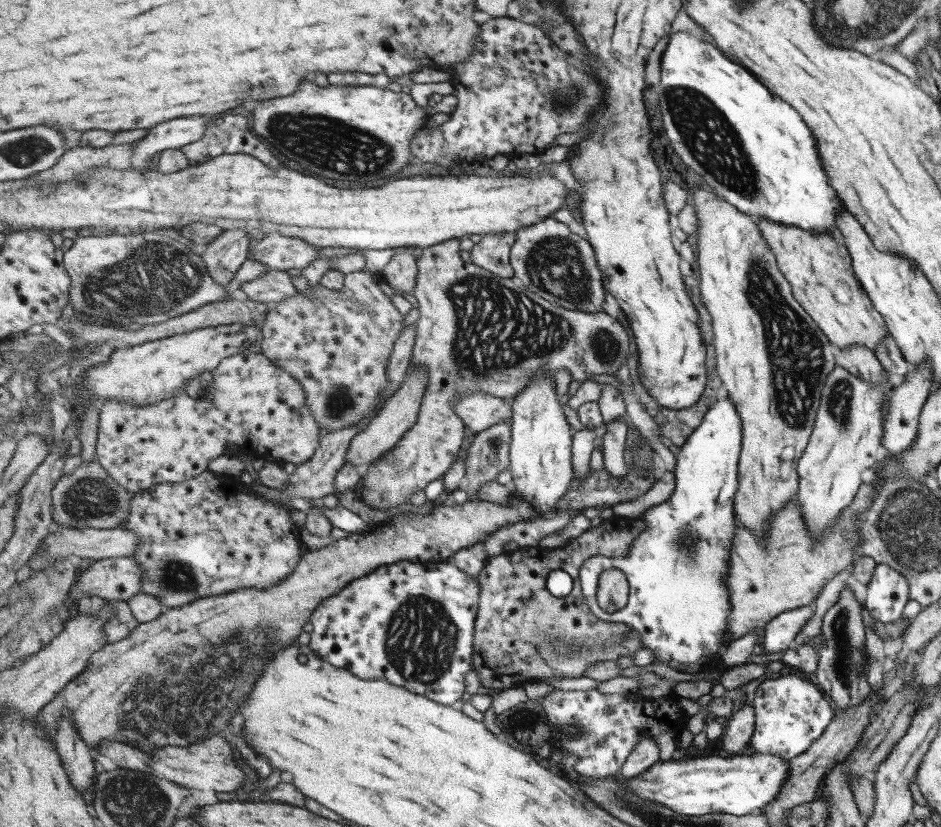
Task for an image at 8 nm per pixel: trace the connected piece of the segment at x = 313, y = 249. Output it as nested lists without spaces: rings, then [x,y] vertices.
[[[270,232],[269,234],[265,233],[265,237],[257,242],[253,247],[253,250],[250,250],[250,258],[251,260],[261,262],[261,264],[269,270],[279,270],[283,272],[291,269],[302,270],[309,266],[313,260],[319,258],[317,252],[322,248],[323,246],[315,246],[302,238],[295,238],[294,236],[285,236],[284,234]]]

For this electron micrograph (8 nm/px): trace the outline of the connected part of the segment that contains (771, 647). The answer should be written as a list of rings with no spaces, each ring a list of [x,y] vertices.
[[[813,603],[800,606],[787,612],[781,612],[764,624],[763,636],[761,636],[760,653],[773,654],[779,650],[785,650],[792,646],[794,636],[799,632],[801,626],[813,615]]]

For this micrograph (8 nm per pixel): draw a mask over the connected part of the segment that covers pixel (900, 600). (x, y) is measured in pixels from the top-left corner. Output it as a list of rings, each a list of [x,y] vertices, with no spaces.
[[[877,563],[866,584],[864,607],[875,621],[896,621],[908,600],[908,590],[908,582],[899,571],[886,564]]]

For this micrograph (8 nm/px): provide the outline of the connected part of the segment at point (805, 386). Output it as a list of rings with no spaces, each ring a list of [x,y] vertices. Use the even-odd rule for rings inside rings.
[[[695,186],[691,191],[688,191],[688,189],[685,189],[685,191],[687,203],[692,203],[696,216],[695,238],[697,239],[697,244],[695,244],[695,248],[697,248],[697,259],[695,259],[695,262],[697,262],[697,268],[699,269],[699,296],[711,317],[715,368],[717,376],[725,385],[725,390],[729,400],[731,400],[731,404],[733,404],[733,408],[735,408],[735,412],[737,412],[741,419],[740,453],[738,454],[737,461],[737,488],[733,501],[734,512],[743,526],[746,526],[760,541],[764,541],[766,520],[770,517],[770,514],[780,509],[787,500],[793,499],[797,492],[798,476],[796,464],[803,449],[806,447],[810,432],[812,431],[814,418],[820,402],[820,388],[823,386],[825,377],[836,364],[834,352],[838,348],[827,340],[819,331],[813,319],[793,299],[788,283],[781,276],[779,270],[777,270],[773,253],[769,250],[767,243],[759,232],[758,226],[755,224],[756,220],[744,212],[739,212],[739,209],[732,207],[731,204],[718,197],[715,191],[707,192],[707,190],[702,190],[699,186]]]

